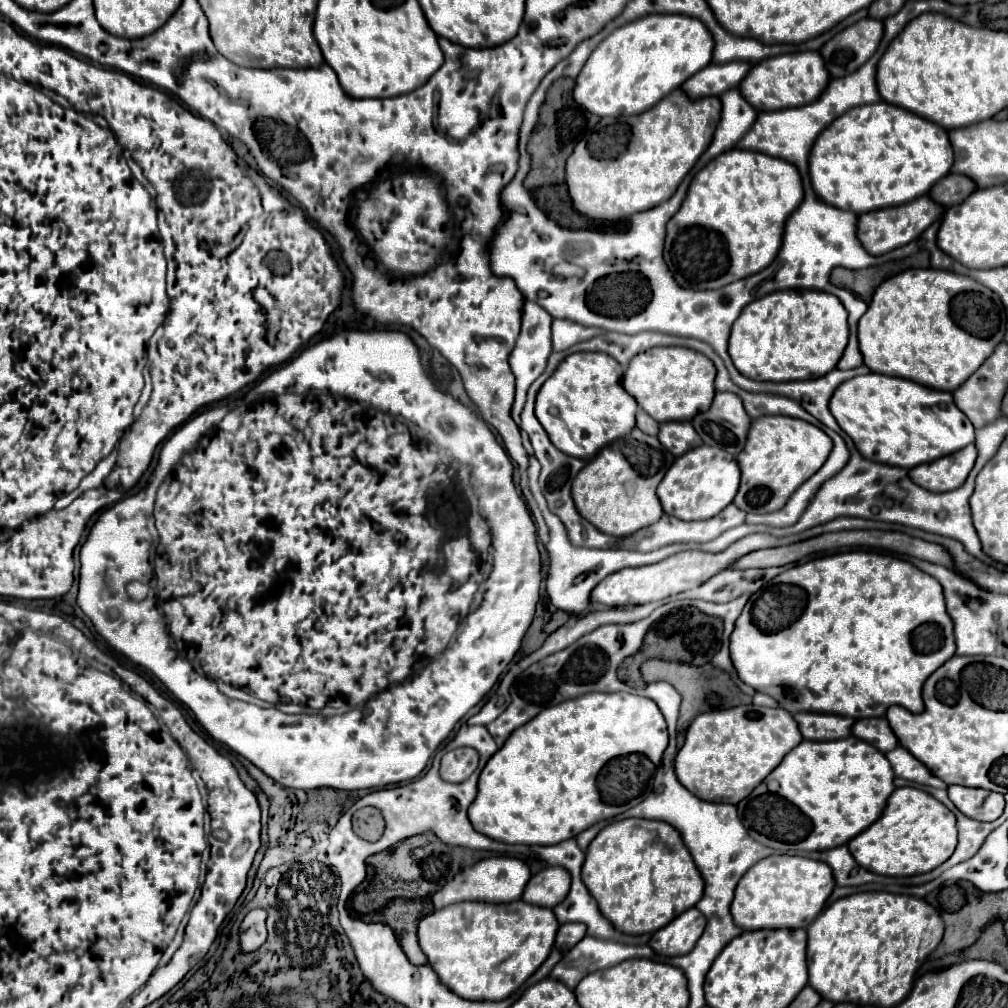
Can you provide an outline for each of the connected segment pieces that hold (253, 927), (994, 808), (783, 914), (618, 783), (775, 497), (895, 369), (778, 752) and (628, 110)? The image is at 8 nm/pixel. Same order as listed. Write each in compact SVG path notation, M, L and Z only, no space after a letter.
M252 909L244 921L240 923L240 951L252 953L260 949L266 941L266 911L264 909Z
M952 785L948 787L948 797L966 817L976 821L994 821L1004 811L1004 797L994 791Z
M770 855L750 867L748 873L740 879L730 913L734 923L746 931L782 927L806 929L824 909L834 885L832 869L822 861L798 855Z
M586 693L562 701L516 729L502 749L490 757L480 773L478 797L470 805L468 817L478 833L502 843L556 845L576 837L598 821L612 819L638 805L640 797L652 787L666 747L668 731L664 715L648 697L632 693Z
M784 415L754 419L746 445L738 453L742 481L734 505L746 513L772 513L782 509L790 495L824 465L830 451L832 439L812 423Z
M906 269L874 291L868 311L858 325L859 348L864 363L874 373L904 377L940 391L958 389L994 351L1004 337L1006 313L1000 297L978 281L940 269Z
M740 705L716 713L700 713L686 731L686 743L676 755L678 781L696 797L736 805L802 741L794 717L786 709Z
M680 13L646 15L612 31L590 55L576 79L574 99L600 117L638 115L712 61L712 33L702 21Z

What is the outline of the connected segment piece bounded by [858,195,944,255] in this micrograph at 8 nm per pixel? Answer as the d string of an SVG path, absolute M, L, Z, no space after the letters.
M924 195L918 197L916 201L898 205L898 207L888 207L888 209L878 209L872 213L862 213L860 223L858 223L858 239L862 241L864 249L872 255L882 255L892 249L904 247L910 241L916 241L934 221L938 221L944 213L944 207L932 201L932 197Z

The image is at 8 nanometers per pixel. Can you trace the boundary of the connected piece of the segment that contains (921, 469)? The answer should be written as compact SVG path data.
M968 445L952 455L914 467L910 479L928 491L954 491L960 487L976 461L976 447Z

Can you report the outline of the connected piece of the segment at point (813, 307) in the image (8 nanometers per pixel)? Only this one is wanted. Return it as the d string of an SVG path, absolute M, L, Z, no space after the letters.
M774 291L748 303L732 325L730 357L736 369L758 381L816 379L836 369L848 343L846 309L836 295L824 291Z

